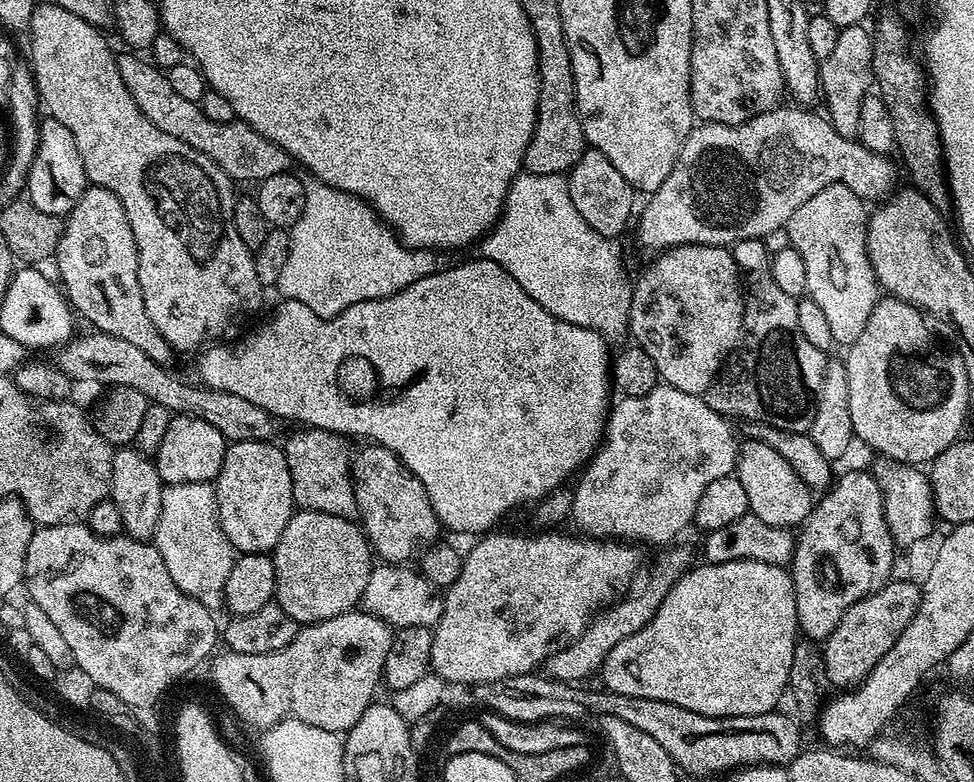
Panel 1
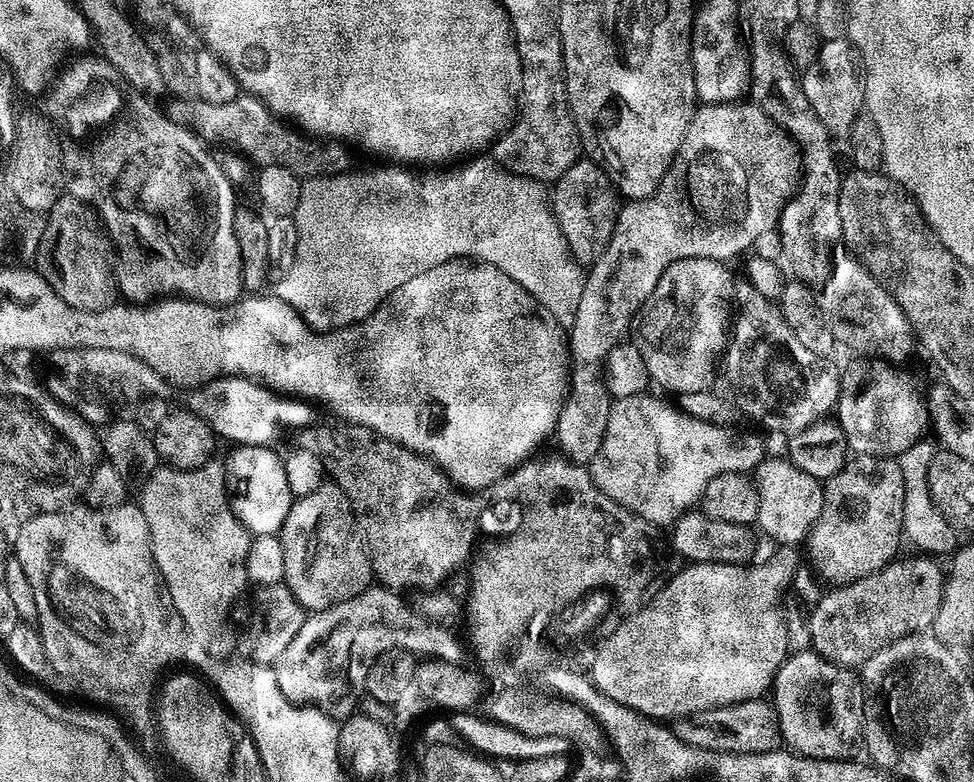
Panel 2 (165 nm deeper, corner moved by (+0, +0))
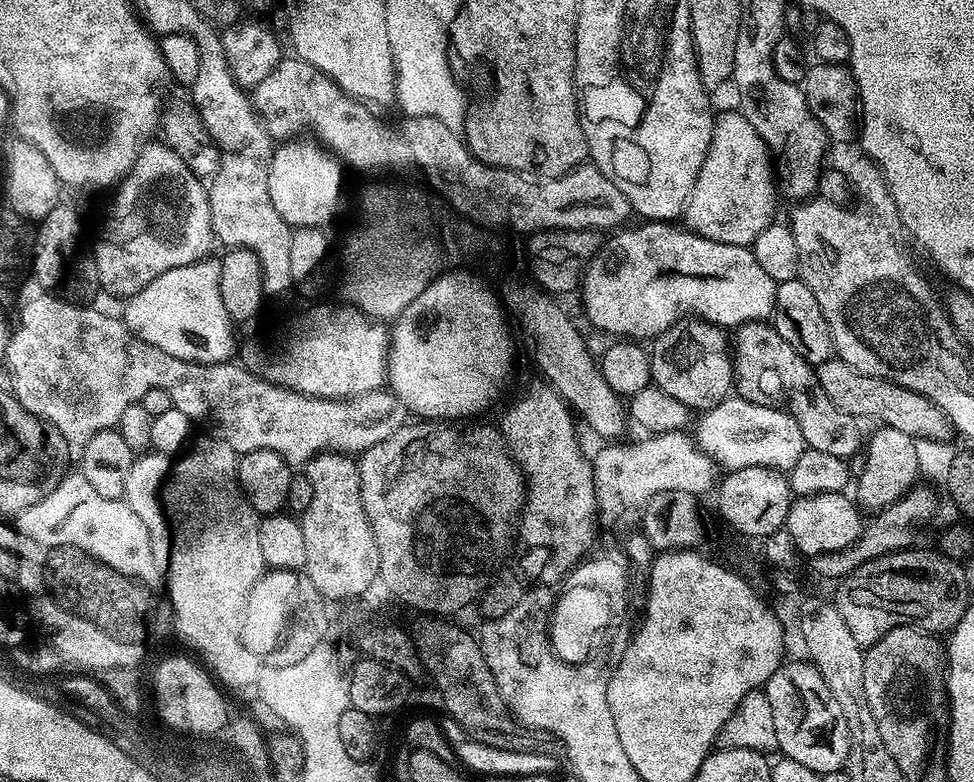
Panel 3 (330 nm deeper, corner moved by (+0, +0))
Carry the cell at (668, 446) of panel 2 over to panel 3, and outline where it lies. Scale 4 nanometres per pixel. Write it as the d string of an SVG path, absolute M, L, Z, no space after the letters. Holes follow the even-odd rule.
M729 398L707 409L701 416L704 417L694 431L694 440L713 465L721 469L724 467L728 472L746 466L766 466L787 474L791 472L794 462L802 458L806 447L798 422L794 422L790 414L770 406Z

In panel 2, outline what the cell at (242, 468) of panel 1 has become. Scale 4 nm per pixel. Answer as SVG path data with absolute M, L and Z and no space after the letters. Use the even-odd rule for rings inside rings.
M241 444L233 447L228 460L226 459L232 508L252 536L277 535L286 522L286 516L294 501L290 482L286 480L284 456L276 453L276 450L275 447L266 444L262 446Z

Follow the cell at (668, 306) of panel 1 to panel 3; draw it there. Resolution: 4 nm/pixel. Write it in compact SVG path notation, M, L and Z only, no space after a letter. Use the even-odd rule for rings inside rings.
M709 322L692 323L696 324L685 323L683 326L670 327L651 341L652 384L684 403L691 410L697 408L707 410L729 399L734 388L734 356L730 351L729 333L720 325Z

